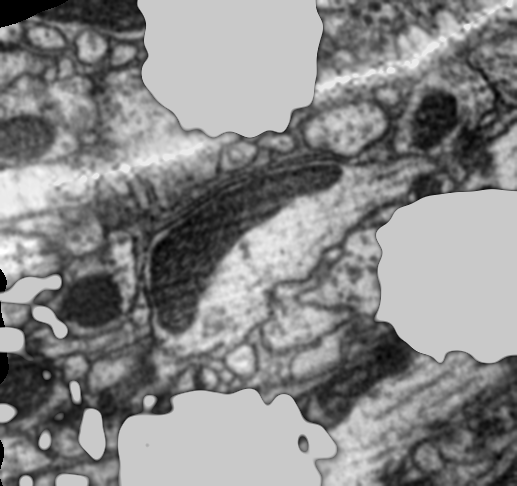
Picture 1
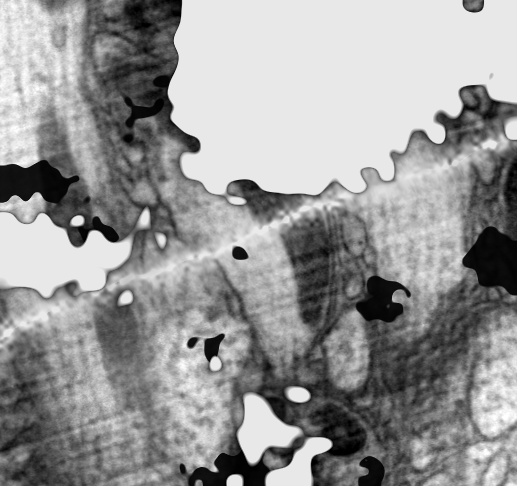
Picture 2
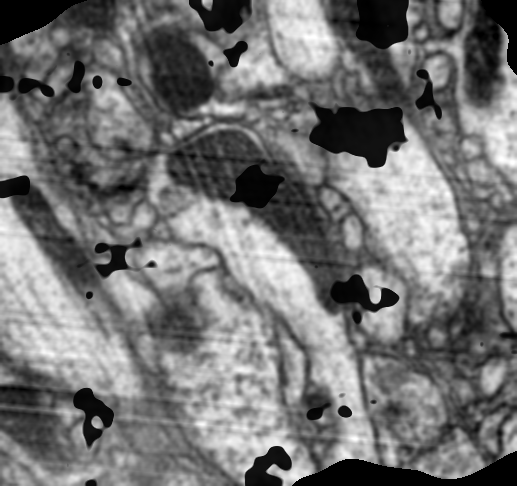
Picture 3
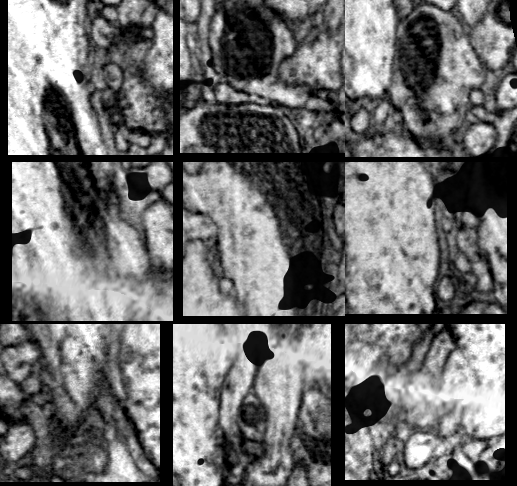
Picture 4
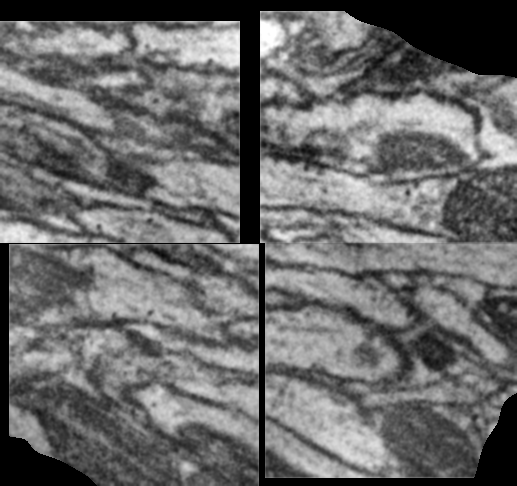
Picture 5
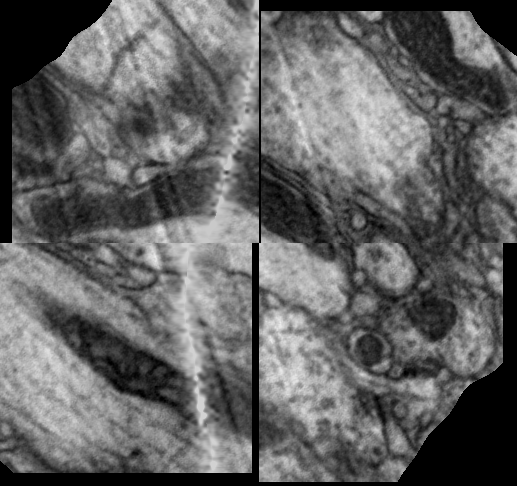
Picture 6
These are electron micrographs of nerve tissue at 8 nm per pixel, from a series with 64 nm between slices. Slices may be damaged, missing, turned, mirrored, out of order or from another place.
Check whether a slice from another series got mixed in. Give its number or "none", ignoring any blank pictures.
5

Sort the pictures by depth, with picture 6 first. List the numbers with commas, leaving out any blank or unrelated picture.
6, 2, 1, 4, 3

